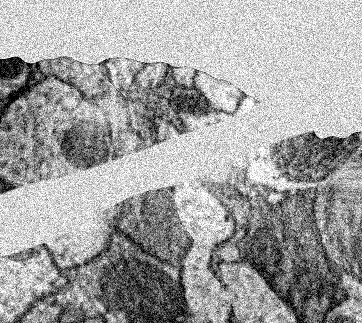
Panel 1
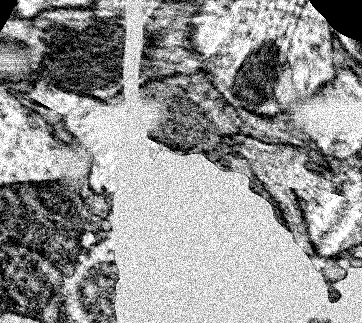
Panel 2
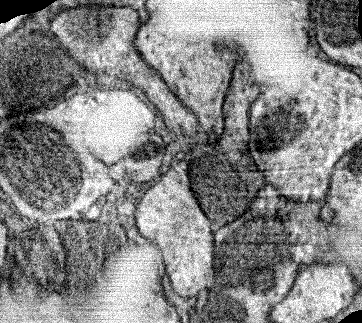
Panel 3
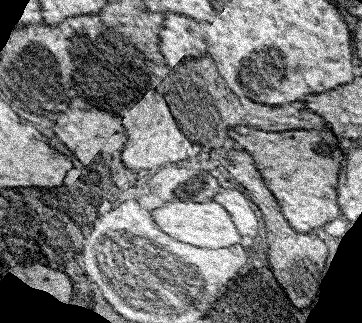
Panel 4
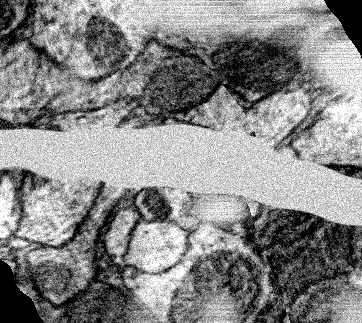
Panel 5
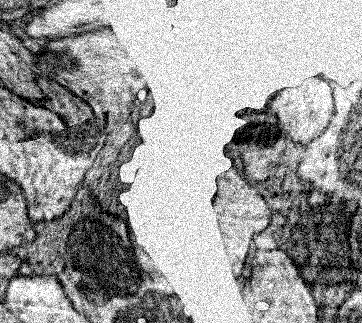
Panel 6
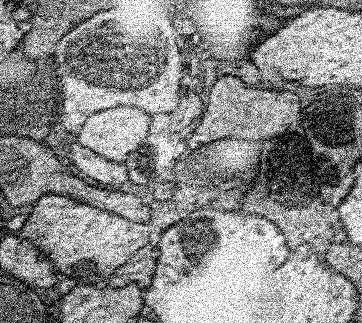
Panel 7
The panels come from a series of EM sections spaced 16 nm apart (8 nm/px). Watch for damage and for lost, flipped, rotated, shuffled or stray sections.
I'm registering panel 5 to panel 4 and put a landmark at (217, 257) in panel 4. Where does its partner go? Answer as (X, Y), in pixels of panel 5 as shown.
(152, 282)

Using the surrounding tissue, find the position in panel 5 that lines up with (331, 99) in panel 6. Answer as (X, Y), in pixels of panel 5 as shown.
(166, 267)

